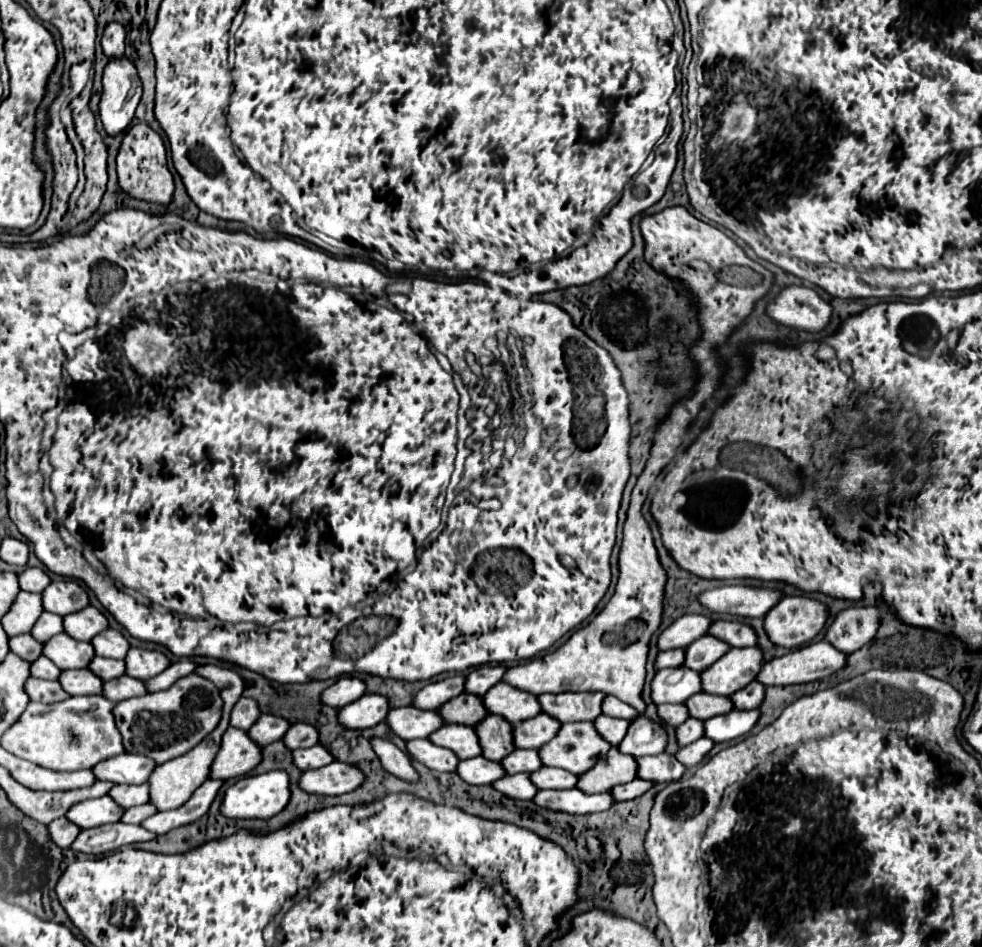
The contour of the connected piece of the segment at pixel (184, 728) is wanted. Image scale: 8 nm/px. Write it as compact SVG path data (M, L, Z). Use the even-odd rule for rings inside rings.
M190 674L176 680L168 690L128 698L112 708L116 728L122 734L124 750L152 758L156 764L186 754L198 742L202 742L220 722L222 698L212 682Z

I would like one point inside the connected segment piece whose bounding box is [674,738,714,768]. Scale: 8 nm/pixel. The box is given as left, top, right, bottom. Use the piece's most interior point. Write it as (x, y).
(690, 755)

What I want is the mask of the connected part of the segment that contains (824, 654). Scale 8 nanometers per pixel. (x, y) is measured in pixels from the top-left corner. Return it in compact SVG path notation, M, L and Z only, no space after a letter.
M814 642L798 648L796 652L764 662L756 680L762 686L806 684L838 672L844 668L846 658L846 654L840 654L828 642Z

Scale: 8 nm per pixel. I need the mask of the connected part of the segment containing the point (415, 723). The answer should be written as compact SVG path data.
M414 706L392 708L384 718L384 722L402 740L428 738L432 730L444 724L444 720L436 714L436 710L416 710Z

